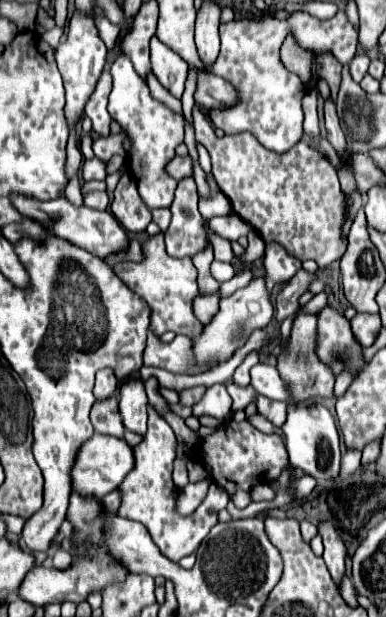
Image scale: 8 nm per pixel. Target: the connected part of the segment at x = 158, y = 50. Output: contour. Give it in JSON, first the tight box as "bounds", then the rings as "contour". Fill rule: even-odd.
{"bounds":[150,36,188,98],"contour":[[[154,36],[150,40],[150,62],[152,72],[156,74],[160,84],[168,88],[176,98],[180,98],[188,74],[188,64],[184,62],[184,58],[180,58],[180,54],[176,54],[172,48],[168,48]]]}

